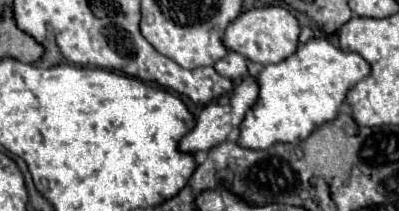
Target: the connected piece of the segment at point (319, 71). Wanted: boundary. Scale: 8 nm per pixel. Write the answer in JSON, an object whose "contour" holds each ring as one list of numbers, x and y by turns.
{"contour":[[327,39,303,43,295,55,281,63,267,65,259,75,259,99,241,123,239,145,247,149,267,149,273,143,301,143,317,127,339,117,347,93,371,73,369,63,355,51,345,53]]}

